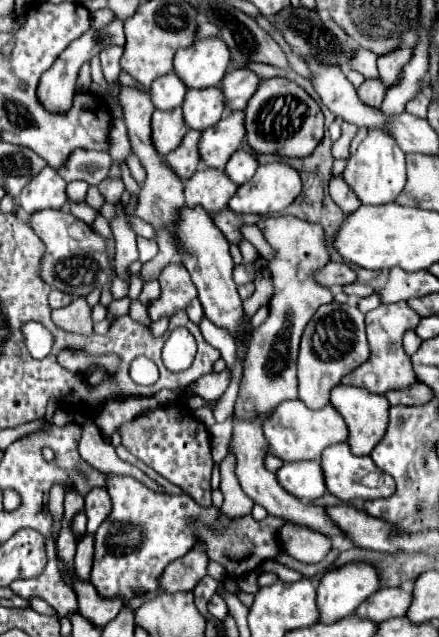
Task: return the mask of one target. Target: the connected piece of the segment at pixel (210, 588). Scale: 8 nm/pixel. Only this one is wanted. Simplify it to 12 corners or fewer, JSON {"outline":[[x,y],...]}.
{"outline":[[203,576],[193,588],[195,605],[205,620],[209,598],[217,592],[217,580]]}

